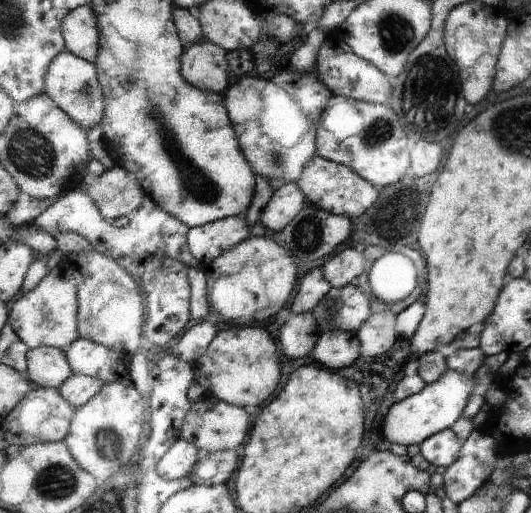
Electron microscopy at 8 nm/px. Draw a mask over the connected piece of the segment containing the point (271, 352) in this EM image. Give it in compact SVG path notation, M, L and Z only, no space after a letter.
M241 326L219 332L209 350L199 358L195 374L201 386L205 386L209 392L217 394L217 398L225 400L231 406L261 406L273 396L281 382L277 342L265 328L259 326Z

